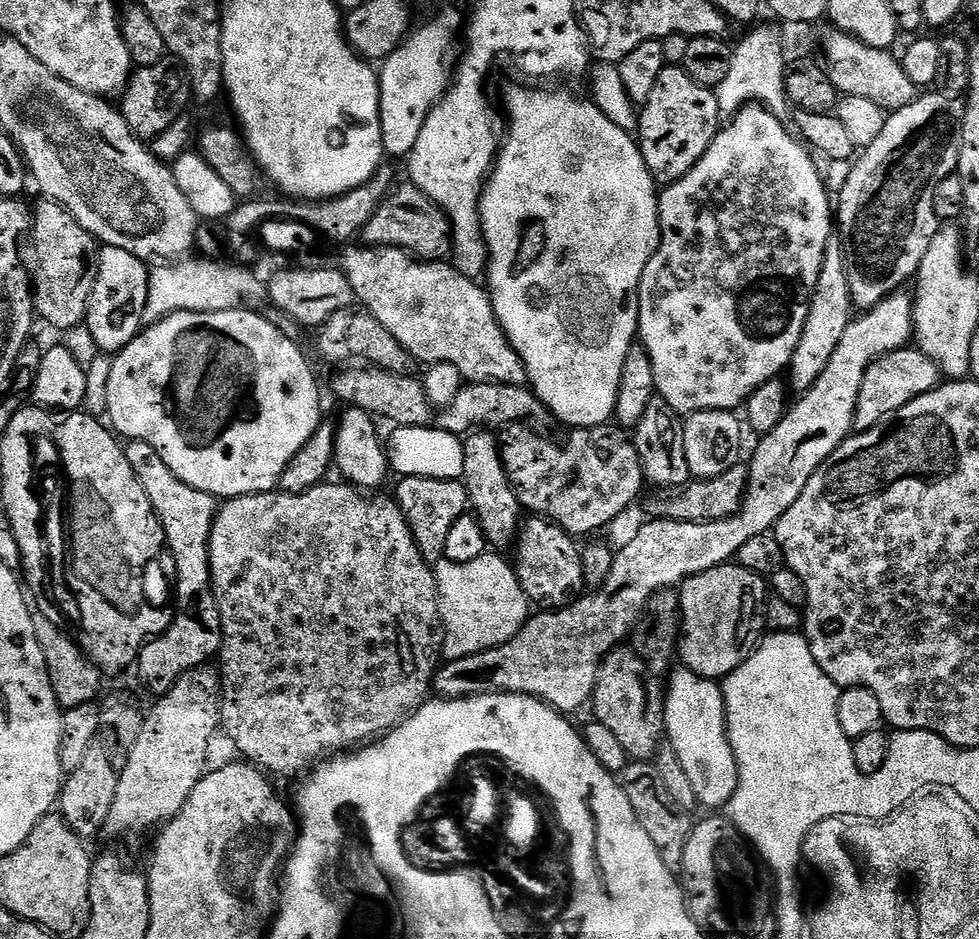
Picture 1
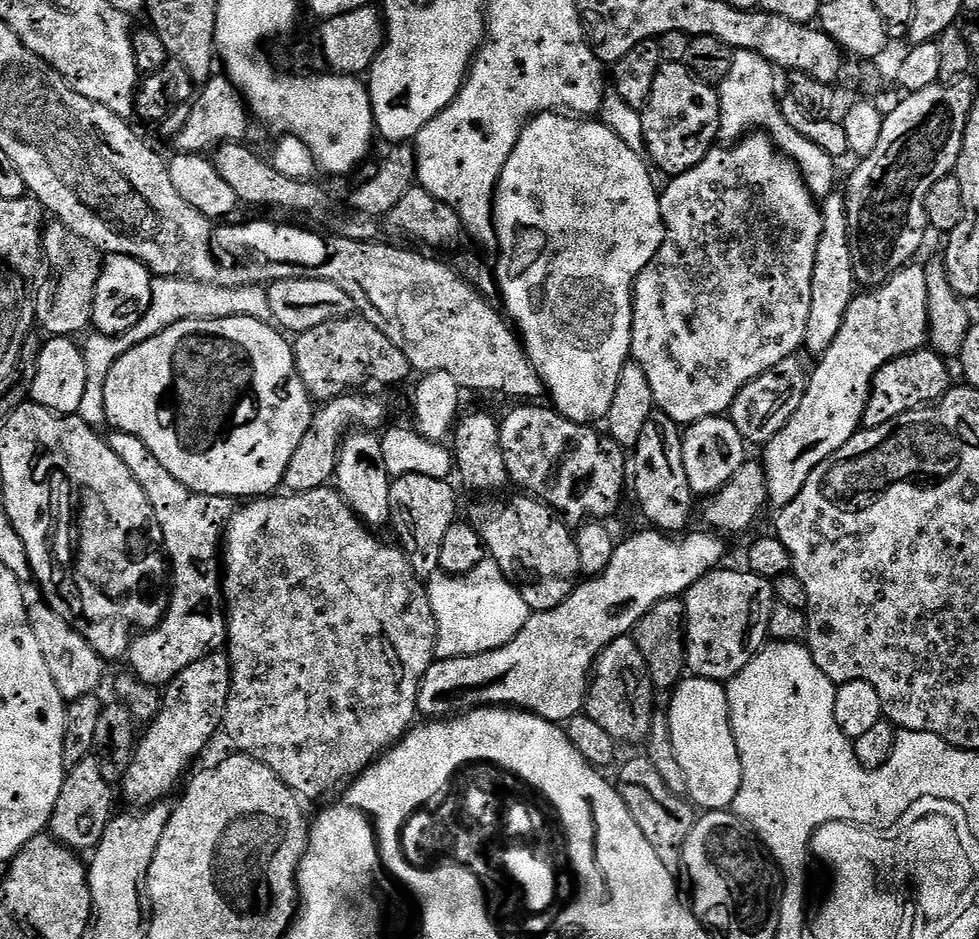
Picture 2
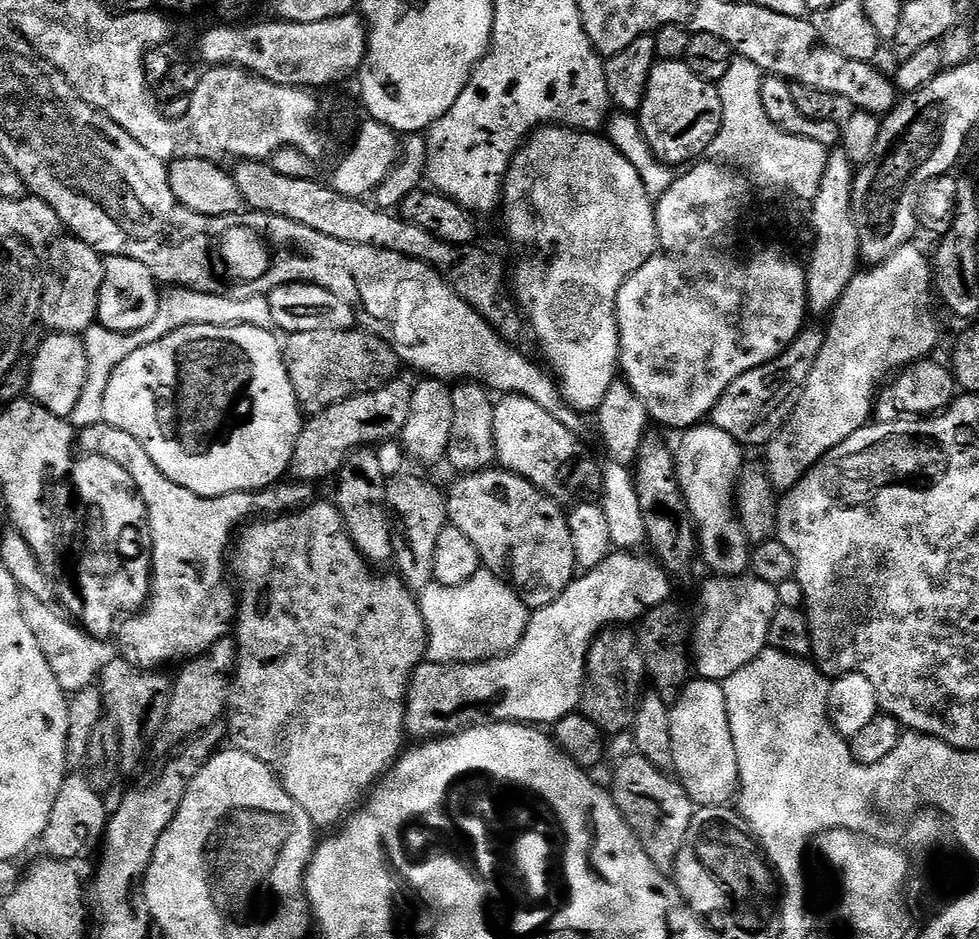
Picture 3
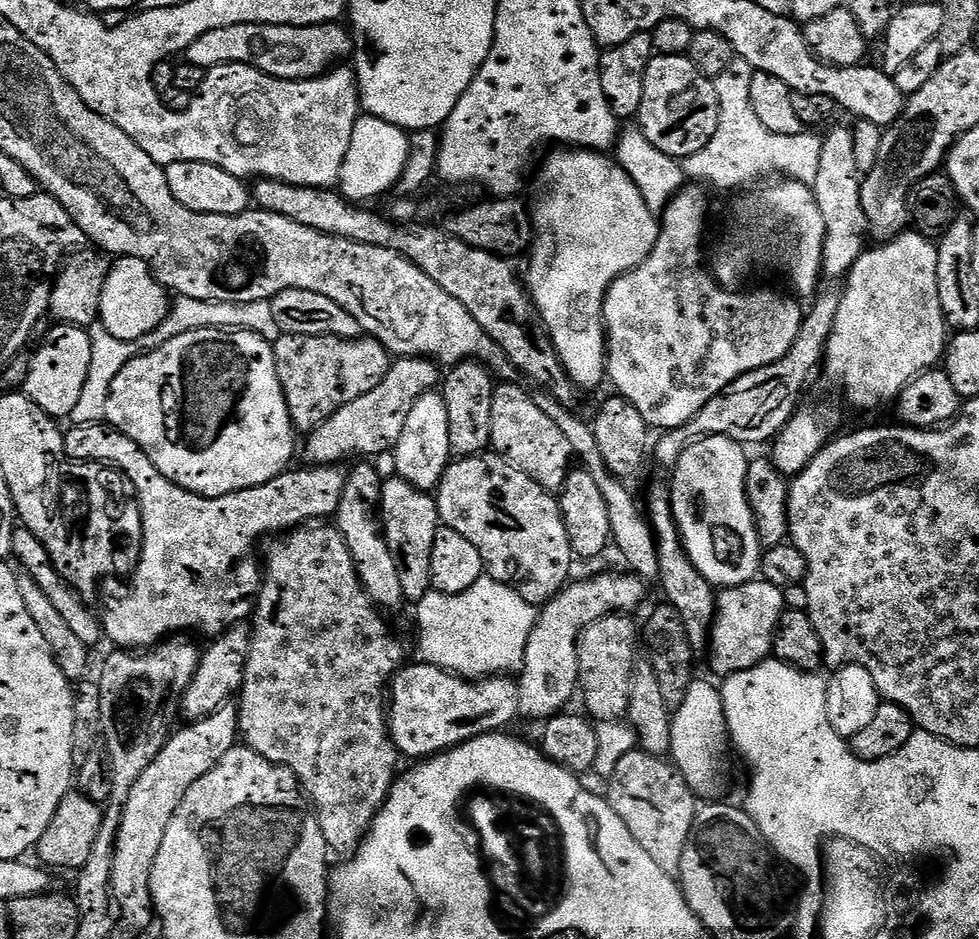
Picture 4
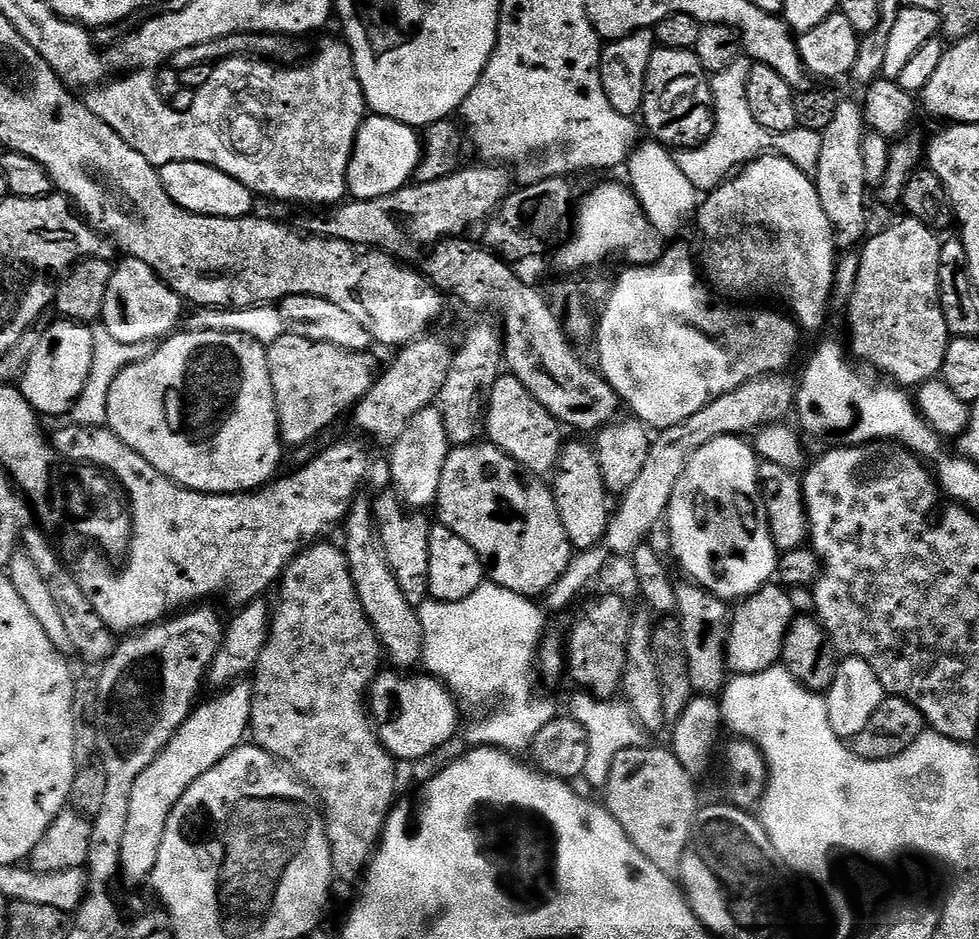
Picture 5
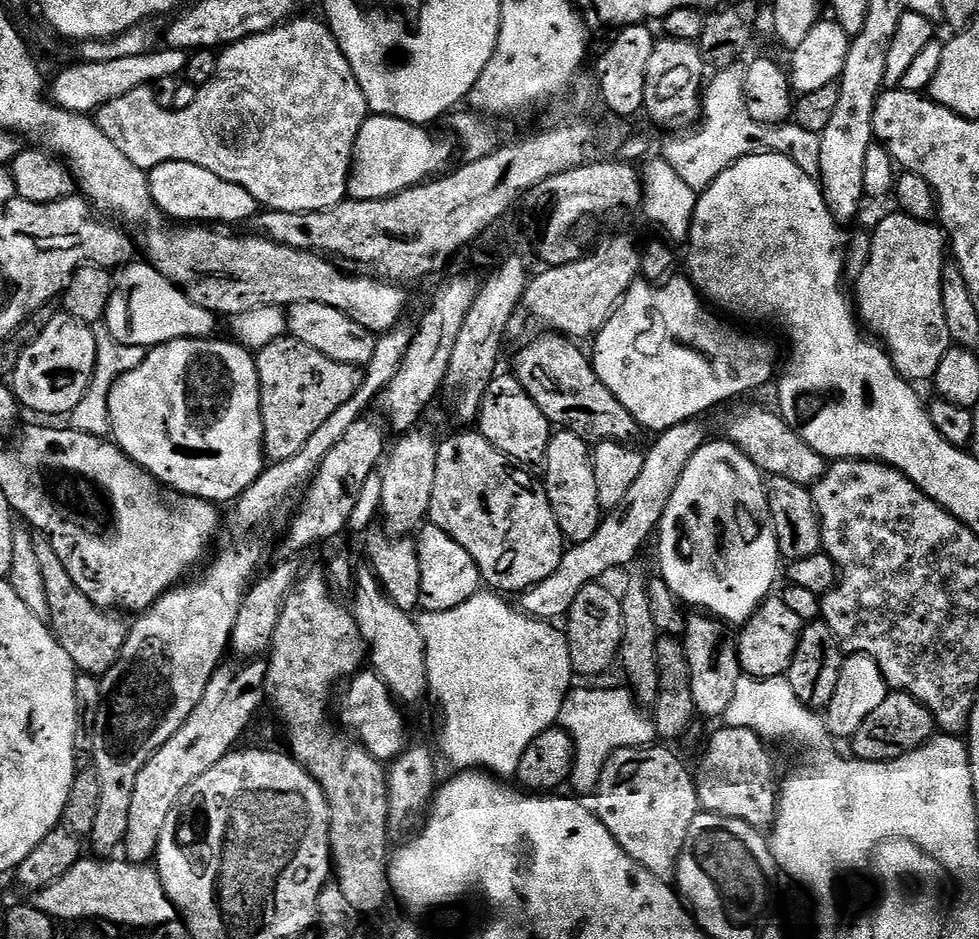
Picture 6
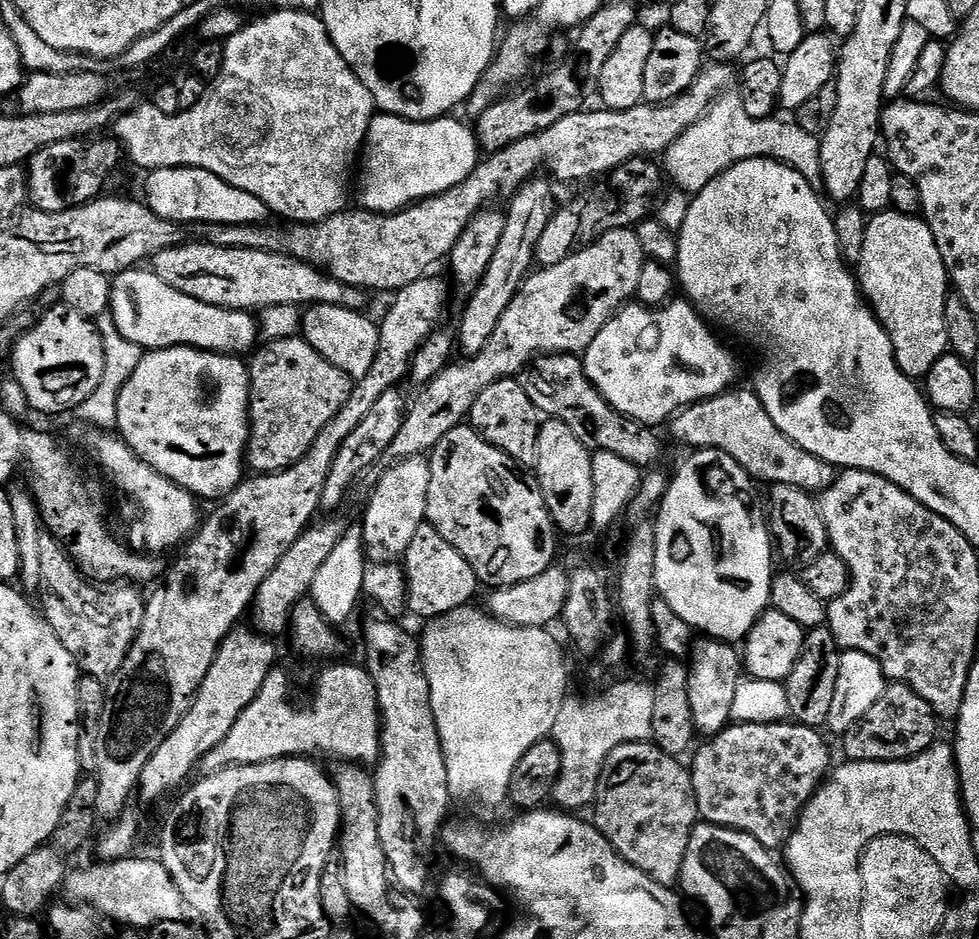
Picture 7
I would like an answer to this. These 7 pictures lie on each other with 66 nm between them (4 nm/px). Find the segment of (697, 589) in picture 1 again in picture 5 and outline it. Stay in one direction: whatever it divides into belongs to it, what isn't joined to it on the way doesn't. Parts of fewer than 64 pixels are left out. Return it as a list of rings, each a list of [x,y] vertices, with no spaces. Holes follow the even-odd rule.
[[[769,582],[758,589],[753,596],[739,601],[730,616],[728,626],[729,673],[737,676],[758,674],[781,663],[780,655],[786,638],[786,630],[790,630],[790,622],[798,613],[790,604],[787,591],[779,583]]]

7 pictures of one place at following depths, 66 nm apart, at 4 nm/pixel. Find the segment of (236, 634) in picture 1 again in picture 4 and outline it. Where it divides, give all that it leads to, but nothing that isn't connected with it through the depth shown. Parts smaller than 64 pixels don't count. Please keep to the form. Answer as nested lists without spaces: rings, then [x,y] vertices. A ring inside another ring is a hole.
[[[320,522],[315,526],[301,526],[289,530],[273,540],[276,541],[273,542],[272,549],[268,552],[268,564],[266,560],[266,567],[263,569],[260,582],[260,593],[256,595],[256,611],[250,617],[252,645],[250,654],[246,658],[244,681],[238,693],[240,734],[247,747],[253,748],[271,764],[284,770],[289,768],[297,776],[295,779],[316,813],[329,849],[333,853],[351,854],[364,841],[364,835],[371,828],[381,806],[388,799],[389,790],[398,779],[396,763],[401,763],[402,757],[396,751],[396,744],[388,732],[386,689],[389,687],[392,677],[396,675],[396,671],[403,668],[406,663],[404,644],[388,629],[387,622],[380,617],[383,616],[381,609],[375,607],[368,599],[368,595],[364,592],[364,588],[356,576],[354,558],[350,558],[350,550],[335,526],[328,522]]]

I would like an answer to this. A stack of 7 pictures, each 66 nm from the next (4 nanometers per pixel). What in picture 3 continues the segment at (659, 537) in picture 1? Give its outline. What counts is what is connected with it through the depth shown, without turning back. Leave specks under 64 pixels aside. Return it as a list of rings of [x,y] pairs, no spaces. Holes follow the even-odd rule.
[[[916,247],[900,248],[894,255],[888,256],[886,262],[857,271],[850,286],[846,286],[846,294],[842,294],[842,298],[832,309],[827,321],[829,324],[826,324],[822,354],[818,354],[818,362],[814,362],[814,370],[810,370],[810,378],[802,390],[802,398],[798,398],[794,414],[790,414],[779,434],[766,445],[768,477],[772,479],[772,486],[777,493],[791,492],[796,483],[827,452],[846,442],[850,434],[873,419],[877,395],[889,377],[915,360],[923,360],[935,353],[932,351],[940,340],[940,328],[932,313],[934,268],[929,257],[927,260],[923,250]],[[616,550],[613,551],[611,556],[606,558],[606,562],[581,571],[576,579],[570,582],[570,586],[566,586],[566,590],[562,590],[562,594],[558,594],[558,598],[554,602],[550,602],[550,606],[535,609],[529,615],[528,625],[518,642],[518,646],[513,652],[508,652],[505,656],[496,656],[493,660],[481,660],[478,664],[433,664],[431,662],[425,662],[418,665],[412,675],[412,681],[408,684],[408,705],[406,706],[406,718],[404,719],[407,735],[409,737],[417,736],[415,738],[417,741],[427,742],[441,736],[453,736],[456,732],[463,732],[465,728],[475,728],[476,725],[485,722],[507,722],[510,724],[526,724],[529,726],[555,726],[562,718],[566,718],[572,712],[577,711],[581,707],[584,699],[584,681],[588,679],[588,655],[590,654],[590,646],[596,641],[597,636],[606,628],[628,626],[633,622],[639,621],[651,608],[663,604],[665,600],[673,595],[673,581],[670,579],[668,573],[664,571],[664,567],[661,566],[659,560],[653,558],[651,555],[648,555],[649,557],[639,555],[642,554],[636,550]]]

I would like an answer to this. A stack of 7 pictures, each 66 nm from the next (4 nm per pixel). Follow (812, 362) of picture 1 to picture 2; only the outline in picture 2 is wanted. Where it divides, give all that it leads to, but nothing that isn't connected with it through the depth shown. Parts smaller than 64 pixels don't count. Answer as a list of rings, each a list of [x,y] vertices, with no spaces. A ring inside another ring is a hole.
[[[832,191],[820,204],[822,214],[822,238],[818,238],[818,254],[814,257],[814,278],[810,286],[810,318],[806,318],[806,334],[802,345],[803,351],[809,352],[812,358],[818,358],[834,342],[838,330],[842,328],[842,318],[846,318],[846,310],[850,302],[858,294],[856,275],[854,274],[854,258],[850,254],[850,234],[848,233],[848,211],[846,211],[845,193]]]

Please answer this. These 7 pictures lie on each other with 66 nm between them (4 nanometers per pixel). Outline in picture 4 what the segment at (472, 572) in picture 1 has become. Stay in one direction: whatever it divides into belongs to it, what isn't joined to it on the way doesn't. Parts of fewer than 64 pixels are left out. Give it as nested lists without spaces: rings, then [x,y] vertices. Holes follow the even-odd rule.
[[[481,578],[470,590],[462,590],[462,594],[447,596],[430,591],[415,608],[416,624],[420,627],[419,659],[423,663],[470,680],[516,674],[524,667],[526,646],[538,612],[515,588],[491,578]]]

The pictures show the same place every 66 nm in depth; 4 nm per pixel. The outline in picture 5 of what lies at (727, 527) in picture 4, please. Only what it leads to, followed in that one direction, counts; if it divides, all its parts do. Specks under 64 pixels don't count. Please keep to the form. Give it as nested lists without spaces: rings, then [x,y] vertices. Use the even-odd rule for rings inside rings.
[[[723,436],[722,438],[714,438],[710,442],[706,442],[706,446],[702,446],[696,452],[691,453],[688,458],[686,470],[682,470],[682,478],[678,478],[678,486],[674,486],[674,494],[670,498],[670,506],[666,517],[666,528],[669,528],[668,540],[672,543],[672,556],[680,563],[680,568],[685,572],[687,579],[691,583],[706,589],[718,599],[725,602],[739,602],[753,596],[758,589],[763,588],[769,583],[776,574],[776,561],[778,553],[776,544],[772,541],[772,532],[768,528],[768,512],[764,509],[764,502],[761,495],[760,474],[758,471],[758,457],[756,449],[747,439],[738,436]]]

